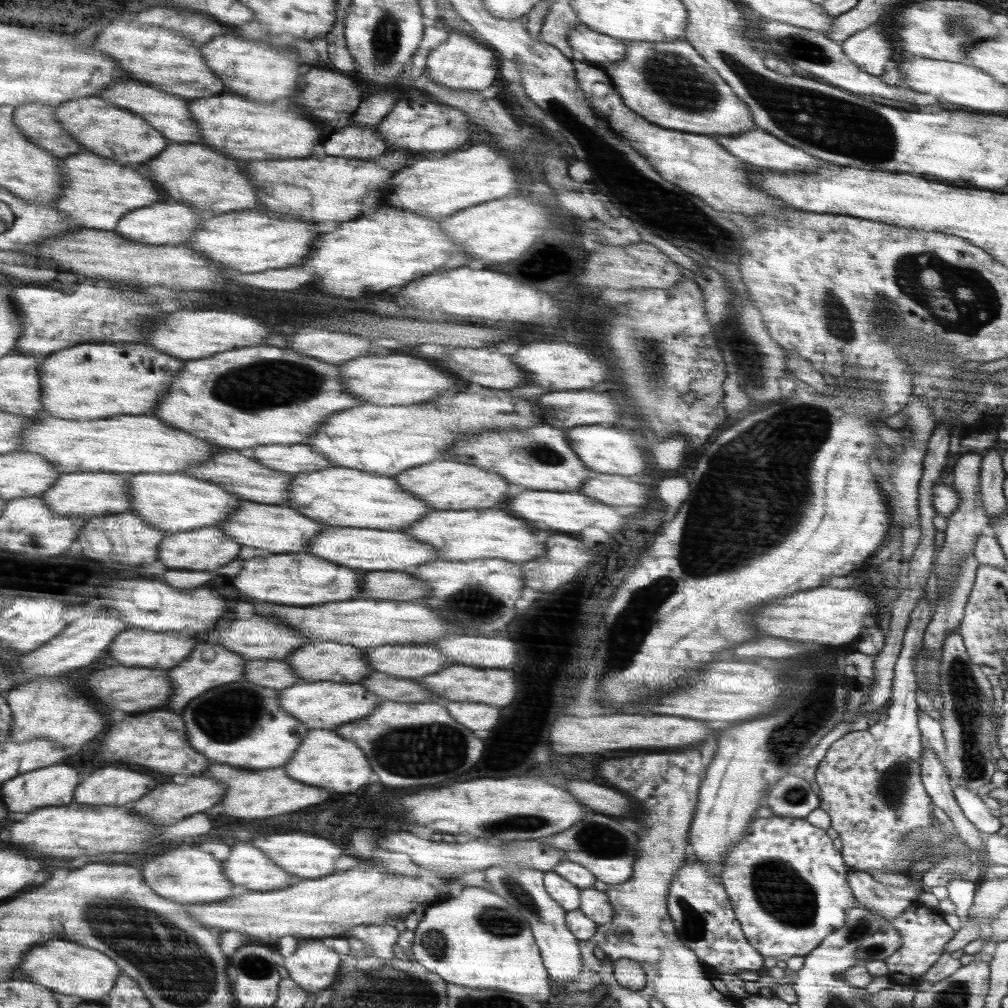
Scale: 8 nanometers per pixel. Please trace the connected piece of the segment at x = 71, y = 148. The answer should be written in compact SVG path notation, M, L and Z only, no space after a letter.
M41 102L23 104L15 112L16 123L24 133L39 144L50 149L58 156L70 156L84 152L82 143L66 131L64 123L58 120L58 107Z

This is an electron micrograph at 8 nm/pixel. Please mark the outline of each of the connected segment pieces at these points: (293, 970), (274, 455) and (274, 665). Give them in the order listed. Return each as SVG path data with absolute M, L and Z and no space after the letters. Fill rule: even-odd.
M320 940L300 944L296 951L284 960L289 977L310 994L322 991L335 982L340 972L340 954L326 948Z
M306 443L300 444L272 444L272 446L260 446L260 448L254 448L256 452L256 460L260 460L262 464L268 464L268 468L280 468L280 472L318 472L318 470L324 470L324 468L330 468L330 466L336 467L336 464L332 464L330 459L326 456L322 456L320 451L312 450L310 445Z
M254 660L248 668L248 680L268 688L288 688L300 678L294 674L290 664L278 660Z

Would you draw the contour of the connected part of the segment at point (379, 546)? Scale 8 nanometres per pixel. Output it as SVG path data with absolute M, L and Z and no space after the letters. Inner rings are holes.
M328 528L328 532L316 540L316 548L308 548L308 552L362 570L406 570L438 560L438 549L434 545L419 541L402 530L392 532L376 528Z

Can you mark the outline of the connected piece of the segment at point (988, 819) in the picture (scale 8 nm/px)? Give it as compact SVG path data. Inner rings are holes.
M957 786L953 793L966 819L970 820L985 836L994 834L1002 828L1002 822L990 814L990 810L986 808L986 804L978 794L974 794L964 786Z

